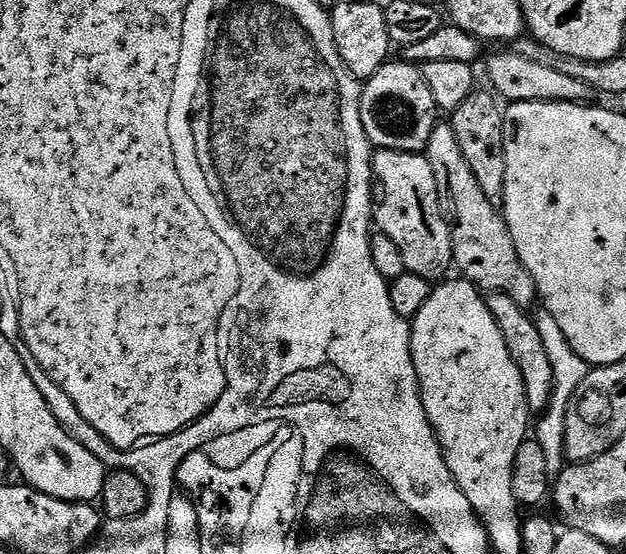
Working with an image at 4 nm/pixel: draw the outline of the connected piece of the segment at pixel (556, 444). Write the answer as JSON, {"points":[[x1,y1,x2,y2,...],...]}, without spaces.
{"points":[[543,310,540,311,540,316,534,317,534,321,541,334,541,342,545,342,545,354,549,354,549,362,553,362,553,398,551,405,538,417,539,425,536,428,534,425,533,438,544,451,549,474,554,478,561,475,565,467,565,414,577,386,581,386,581,382,587,377,589,365,573,350,573,346,569,346,565,334,561,334,561,326,557,326,557,318]]}

